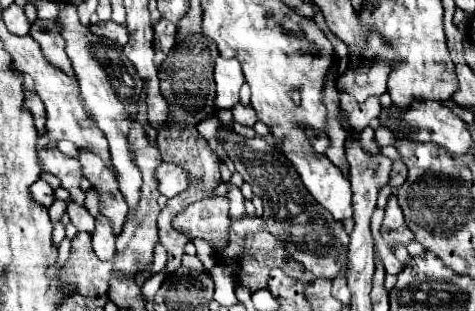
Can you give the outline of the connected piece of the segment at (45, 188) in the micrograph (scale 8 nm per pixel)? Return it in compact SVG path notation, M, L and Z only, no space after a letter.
M39 179L39 185L33 185L31 195L33 195L33 201L41 203L43 207L49 207L53 203L53 189L43 179Z

